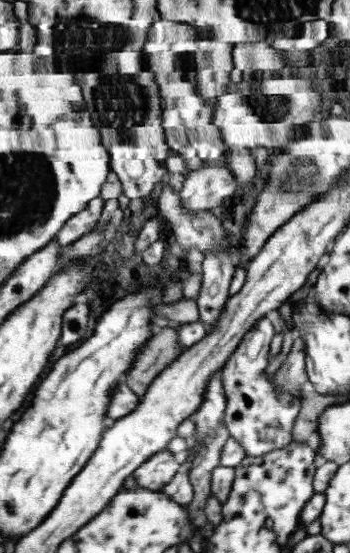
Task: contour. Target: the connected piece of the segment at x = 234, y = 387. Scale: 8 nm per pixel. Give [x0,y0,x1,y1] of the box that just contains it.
[221,317,303,457]

